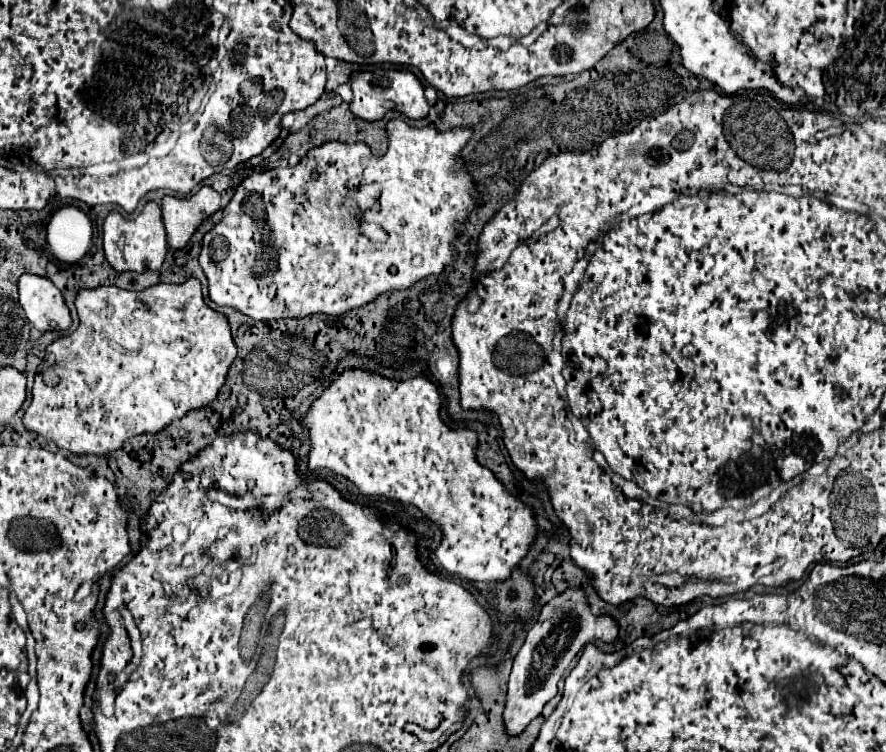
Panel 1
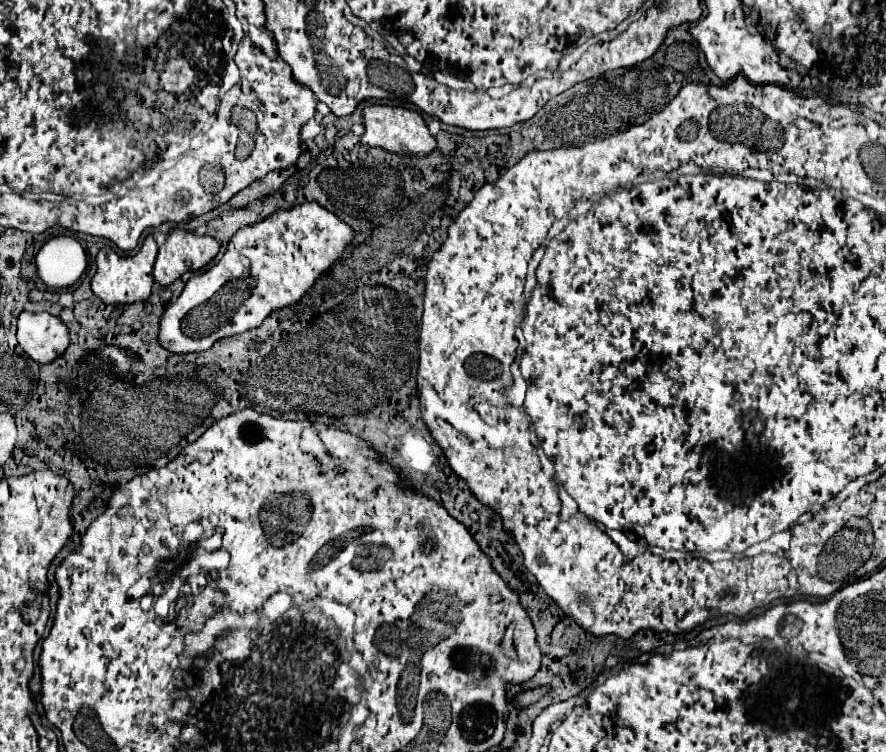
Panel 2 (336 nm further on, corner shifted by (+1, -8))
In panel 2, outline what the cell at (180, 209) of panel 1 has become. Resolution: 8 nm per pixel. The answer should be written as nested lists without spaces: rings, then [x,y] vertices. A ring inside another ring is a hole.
[[[172,229],[160,245],[154,279],[160,285],[174,283],[186,271],[196,271],[216,257],[220,245],[210,235],[198,235],[186,229]]]

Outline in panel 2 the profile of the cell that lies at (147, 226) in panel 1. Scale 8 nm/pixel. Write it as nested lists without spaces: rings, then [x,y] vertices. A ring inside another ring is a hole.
[[[148,235],[136,255],[118,255],[114,249],[100,249],[96,257],[96,275],[92,279],[92,291],[104,301],[104,303],[134,303],[140,299],[150,297],[152,285],[154,285],[154,275],[152,267],[158,255],[158,243],[154,241],[152,235]]]

